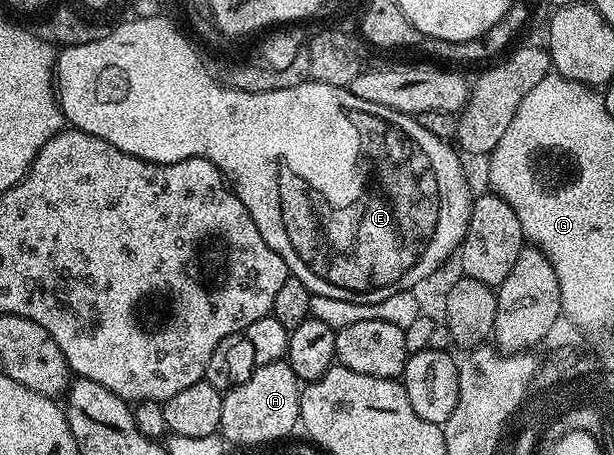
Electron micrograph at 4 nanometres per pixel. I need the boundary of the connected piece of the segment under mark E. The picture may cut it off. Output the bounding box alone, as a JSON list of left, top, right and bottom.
[55,21,475,304]

